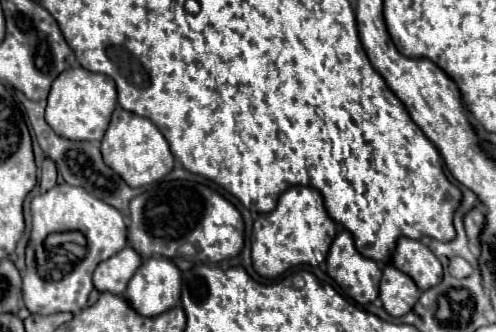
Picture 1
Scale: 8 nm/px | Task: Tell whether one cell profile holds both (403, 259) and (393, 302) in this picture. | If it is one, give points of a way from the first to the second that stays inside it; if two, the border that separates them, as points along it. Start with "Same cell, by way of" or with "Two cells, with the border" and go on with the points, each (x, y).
Two cells, with the border (391, 263), (398, 270), (404, 272), (404, 274), (408, 274), (421, 291)

